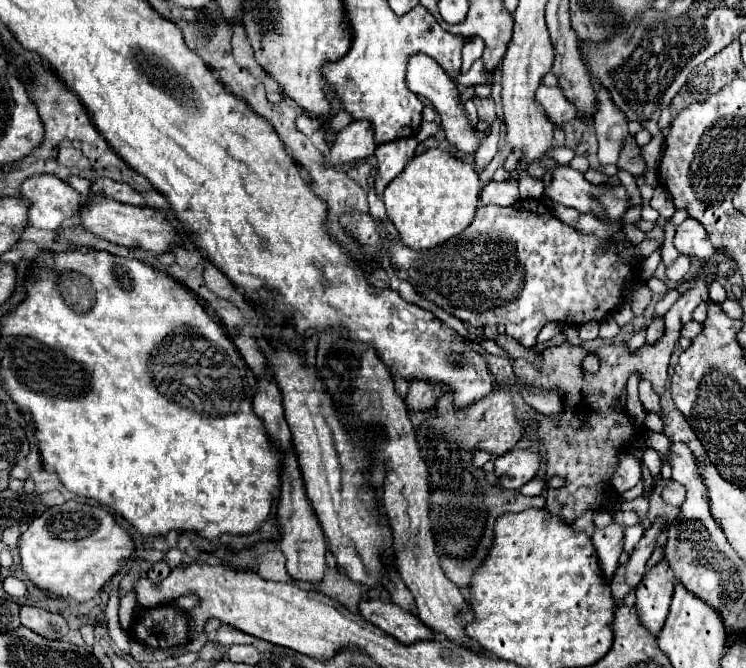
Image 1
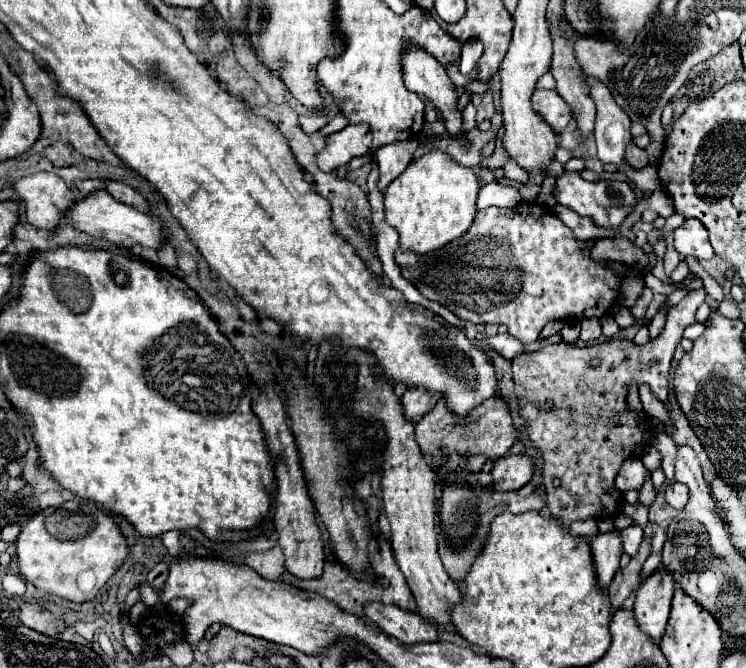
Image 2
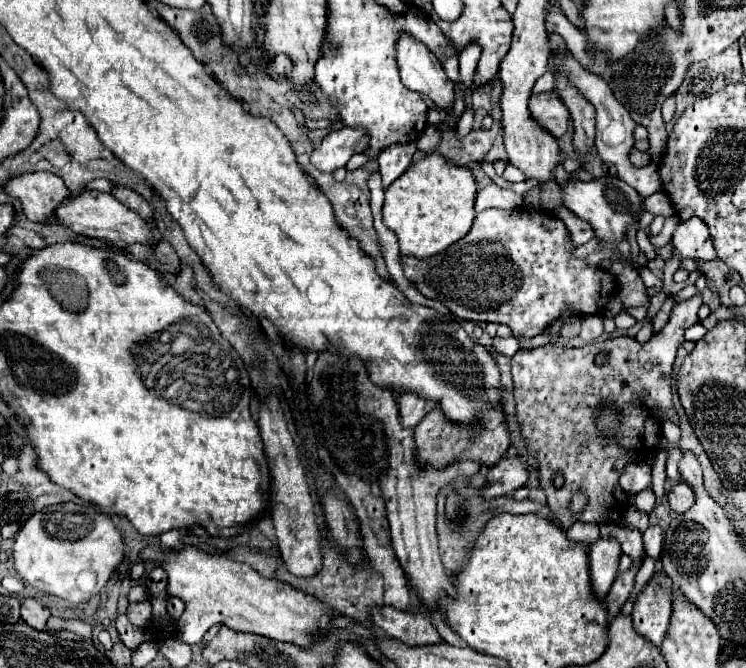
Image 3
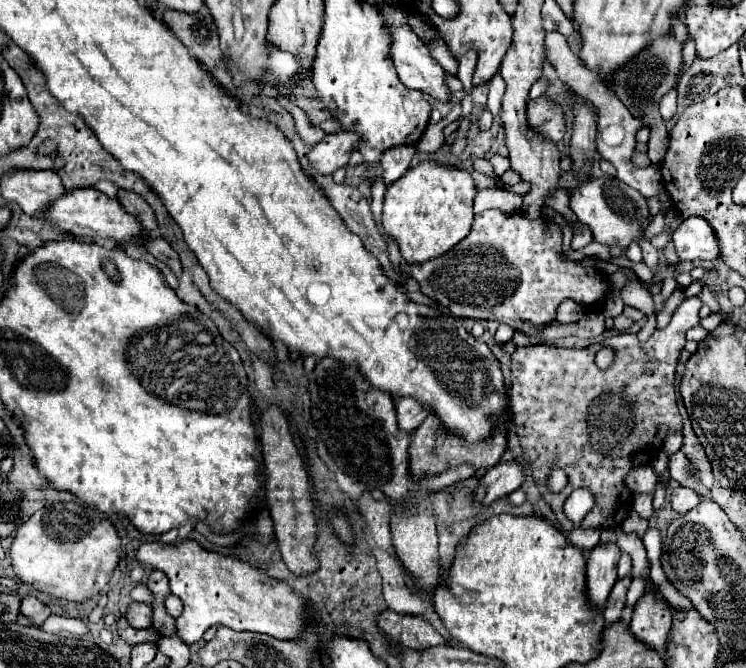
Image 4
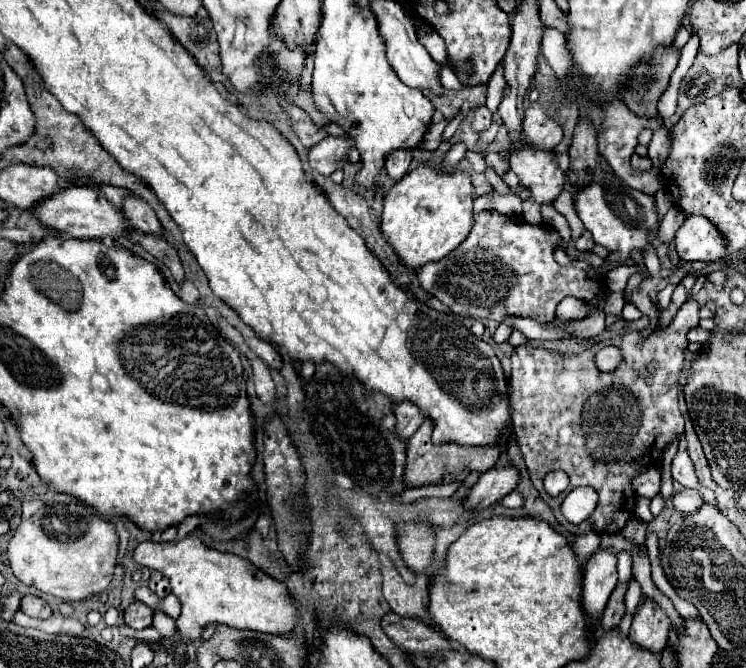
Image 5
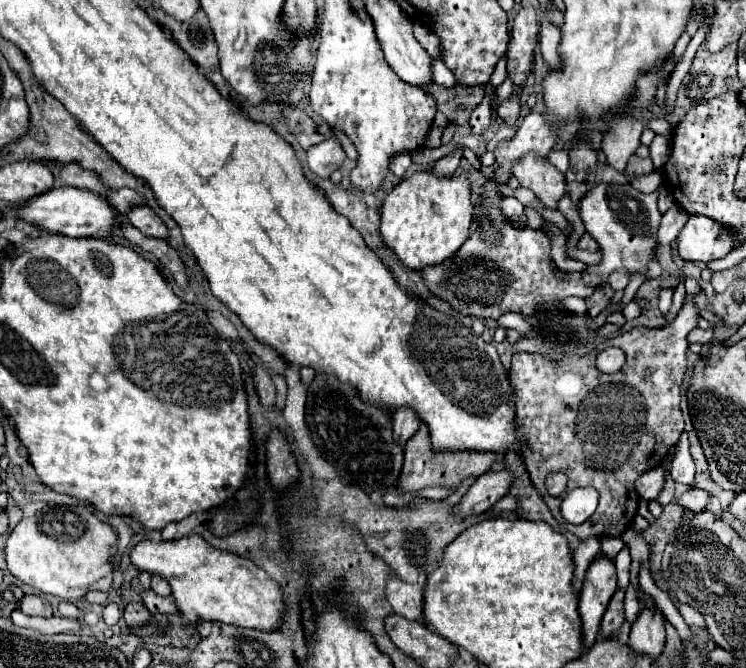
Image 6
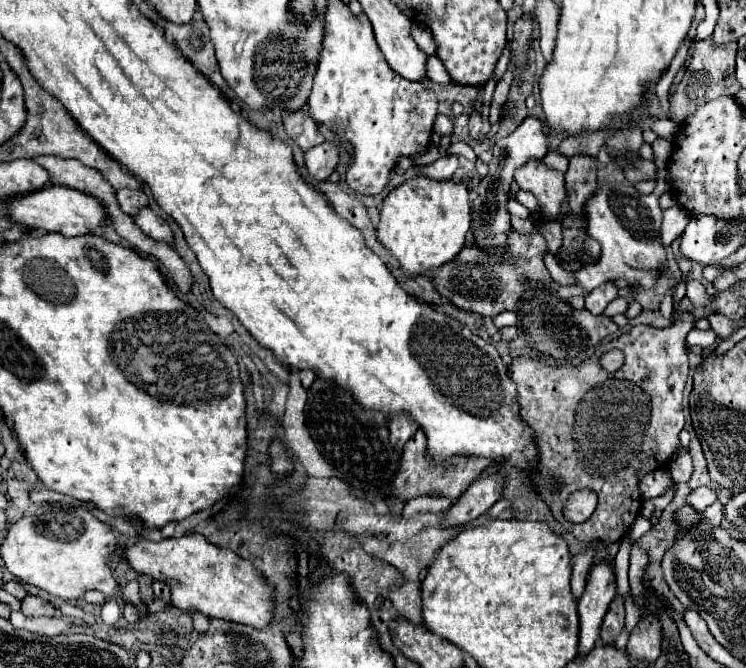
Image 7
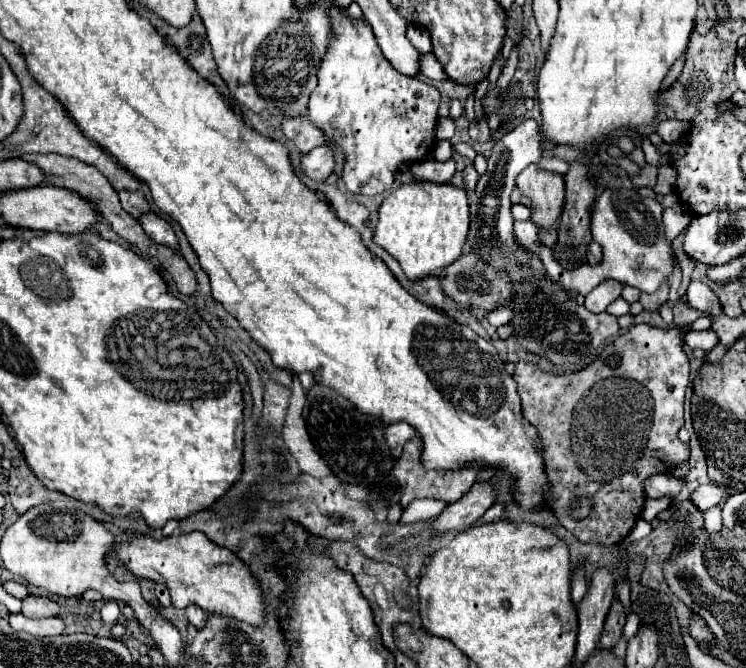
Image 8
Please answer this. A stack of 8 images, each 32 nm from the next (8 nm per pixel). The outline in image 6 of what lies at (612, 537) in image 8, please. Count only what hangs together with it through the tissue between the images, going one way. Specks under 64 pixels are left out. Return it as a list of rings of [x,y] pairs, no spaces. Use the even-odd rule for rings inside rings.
[[[686,302],[678,312],[676,320],[664,328],[632,328],[626,334],[604,340],[590,354],[582,358],[566,358],[566,360],[550,360],[544,354],[516,352],[512,356],[510,384],[514,388],[514,404],[516,404],[516,432],[522,442],[522,456],[532,478],[532,484],[540,492],[542,500],[552,510],[554,518],[564,526],[564,518],[560,514],[560,504],[568,492],[578,486],[592,486],[600,494],[600,502],[596,512],[582,526],[566,524],[566,530],[576,534],[578,538],[588,536],[620,536],[626,526],[636,516],[638,494],[632,488],[636,476],[646,472],[648,468],[660,466],[668,454],[668,450],[678,442],[684,430],[684,418],[680,412],[680,388],[686,372],[686,350],[688,350],[688,332],[698,326],[698,308],[694,302]],[[606,346],[618,346],[626,354],[626,362],[614,374],[604,374],[596,368],[596,354]],[[550,472],[564,472],[568,476],[568,488],[552,498],[544,490],[544,478]]]

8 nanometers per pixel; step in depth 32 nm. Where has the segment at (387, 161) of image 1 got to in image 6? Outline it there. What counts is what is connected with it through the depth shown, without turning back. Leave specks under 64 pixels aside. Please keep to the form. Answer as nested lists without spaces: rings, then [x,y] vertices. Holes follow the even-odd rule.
[[[396,154],[396,156],[390,160],[388,170],[390,170],[394,176],[402,178],[402,176],[404,176],[404,172],[408,170],[408,166],[410,166],[410,164],[412,164],[410,154]]]

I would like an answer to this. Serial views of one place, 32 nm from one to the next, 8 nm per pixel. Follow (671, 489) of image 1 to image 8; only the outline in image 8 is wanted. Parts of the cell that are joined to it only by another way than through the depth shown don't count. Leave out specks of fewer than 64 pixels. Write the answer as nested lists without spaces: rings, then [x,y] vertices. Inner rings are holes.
[[[704,484],[704,486],[700,486],[698,490],[694,490],[694,492],[690,494],[690,500],[692,500],[692,504],[694,504],[696,508],[700,508],[700,510],[704,512],[704,510],[708,510],[710,506],[722,502],[722,500],[728,498],[728,496],[730,496],[730,490],[728,490],[728,488],[720,488],[720,486],[716,486],[716,484]]]

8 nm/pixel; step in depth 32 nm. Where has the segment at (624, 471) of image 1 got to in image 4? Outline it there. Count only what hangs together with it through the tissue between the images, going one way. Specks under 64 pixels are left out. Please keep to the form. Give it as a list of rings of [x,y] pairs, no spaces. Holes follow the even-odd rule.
[[[652,466],[632,468],[632,470],[628,472],[628,476],[624,476],[624,486],[626,486],[632,494],[654,492],[654,484],[656,484],[656,476],[654,476]]]

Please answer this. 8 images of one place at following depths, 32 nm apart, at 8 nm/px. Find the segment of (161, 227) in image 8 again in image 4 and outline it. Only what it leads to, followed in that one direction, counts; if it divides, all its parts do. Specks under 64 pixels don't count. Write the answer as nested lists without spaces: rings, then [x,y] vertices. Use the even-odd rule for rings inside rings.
[[[120,188],[118,190],[118,200],[120,200],[120,204],[124,204],[124,208],[128,208],[128,212],[136,212],[136,216],[140,216],[144,220],[144,228],[148,228],[148,232],[158,228],[154,212],[152,212],[152,208],[148,206],[148,202],[142,196],[134,194],[132,190]]]

